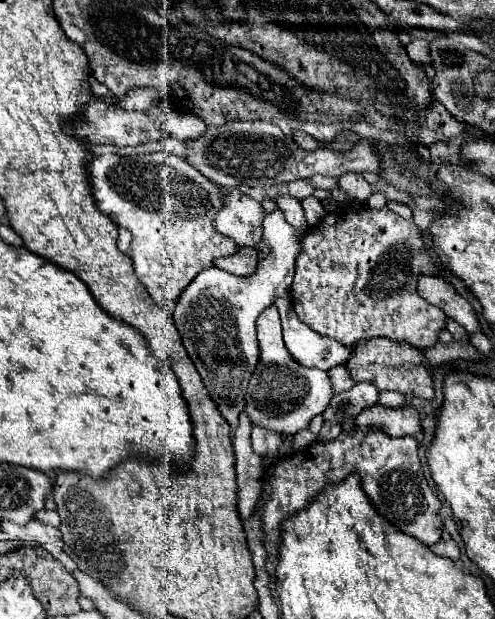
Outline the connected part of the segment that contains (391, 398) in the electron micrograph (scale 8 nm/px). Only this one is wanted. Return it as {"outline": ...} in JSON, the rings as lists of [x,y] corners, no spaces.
{"outline":[[[380,393],[378,403],[384,407],[400,407],[404,403],[404,397],[400,393]]]}

